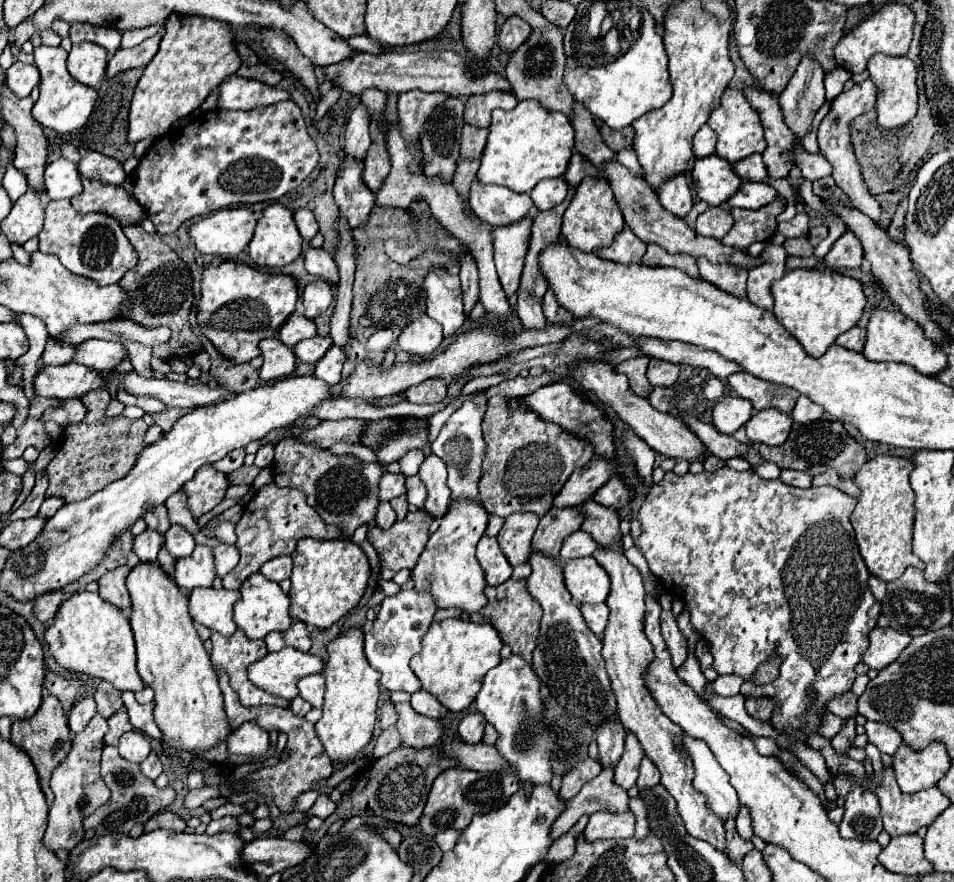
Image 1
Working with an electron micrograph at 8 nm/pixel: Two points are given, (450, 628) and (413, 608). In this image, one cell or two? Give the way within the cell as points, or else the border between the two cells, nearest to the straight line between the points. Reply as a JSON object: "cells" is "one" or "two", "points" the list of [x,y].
{"cells":"two","points":[[411,694],[420,691],[422,683],[417,675],[413,673],[410,662],[420,651],[420,642],[423,635],[429,630],[431,623],[434,623]]}

